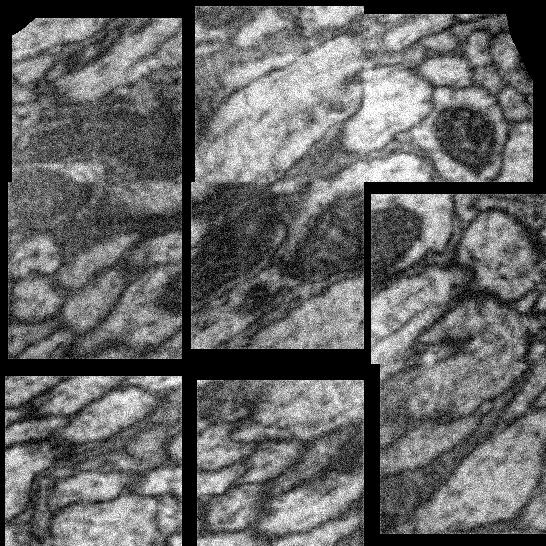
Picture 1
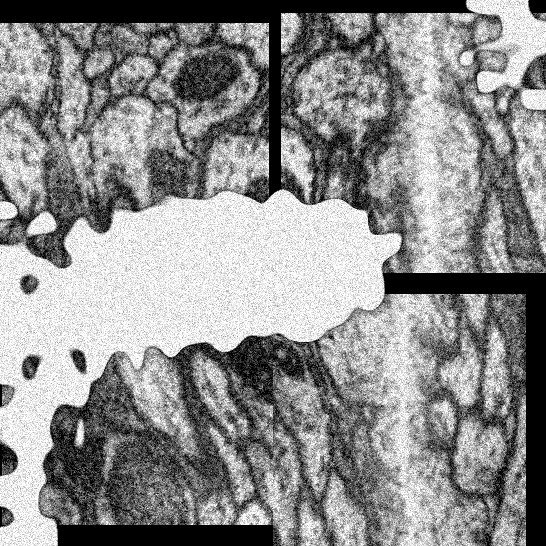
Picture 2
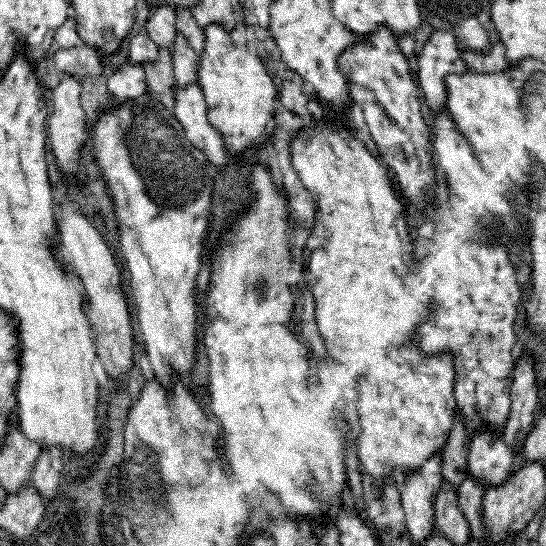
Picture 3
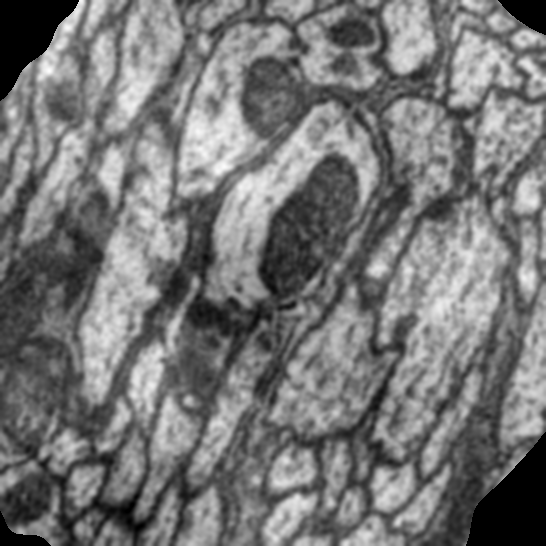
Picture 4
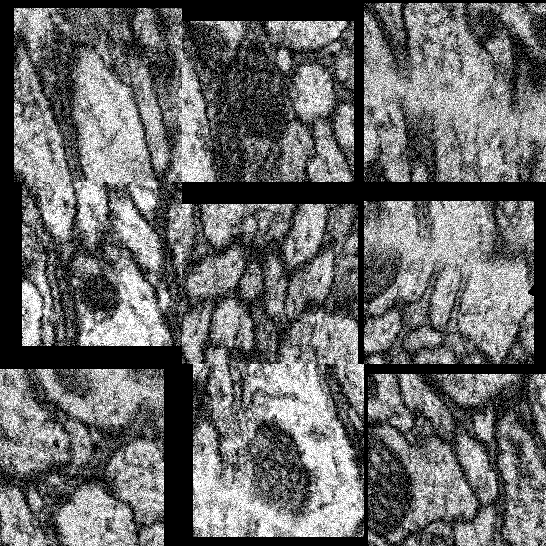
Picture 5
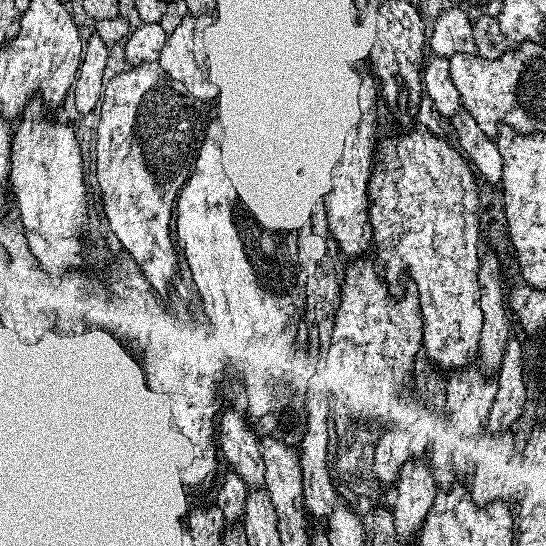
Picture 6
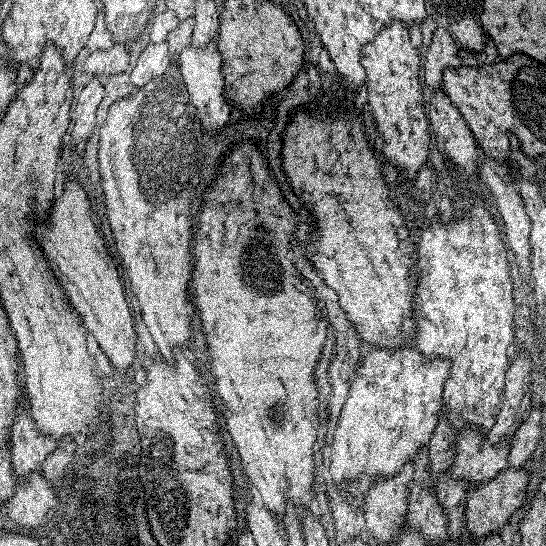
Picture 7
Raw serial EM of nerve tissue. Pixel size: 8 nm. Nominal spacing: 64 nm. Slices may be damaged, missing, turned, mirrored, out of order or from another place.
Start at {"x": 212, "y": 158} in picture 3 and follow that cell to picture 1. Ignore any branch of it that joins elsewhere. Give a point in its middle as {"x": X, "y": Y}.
{"x": 463, "y": 137}

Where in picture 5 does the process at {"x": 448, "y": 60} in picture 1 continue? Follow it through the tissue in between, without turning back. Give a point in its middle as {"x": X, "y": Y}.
{"x": 377, "y": 333}

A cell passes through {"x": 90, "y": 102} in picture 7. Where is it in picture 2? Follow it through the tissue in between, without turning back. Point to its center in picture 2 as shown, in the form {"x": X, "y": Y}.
{"x": 74, "y": 86}

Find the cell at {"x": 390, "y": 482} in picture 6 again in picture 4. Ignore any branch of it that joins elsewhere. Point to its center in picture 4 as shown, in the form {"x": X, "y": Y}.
{"x": 295, "y": 468}

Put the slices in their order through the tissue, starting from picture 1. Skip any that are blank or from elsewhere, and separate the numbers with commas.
1, 2, 4, 6, 5, 7, 3

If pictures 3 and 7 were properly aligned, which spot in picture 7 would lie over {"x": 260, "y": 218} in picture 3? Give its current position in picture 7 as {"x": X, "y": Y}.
{"x": 242, "y": 222}

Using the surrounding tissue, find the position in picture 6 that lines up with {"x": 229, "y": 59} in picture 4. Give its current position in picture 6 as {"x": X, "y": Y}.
{"x": 118, "y": 116}

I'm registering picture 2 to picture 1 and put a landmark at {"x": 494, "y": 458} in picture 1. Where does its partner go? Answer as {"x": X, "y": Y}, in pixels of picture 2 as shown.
{"x": 533, "y": 151}

